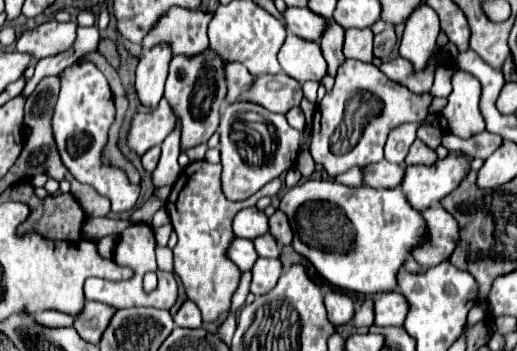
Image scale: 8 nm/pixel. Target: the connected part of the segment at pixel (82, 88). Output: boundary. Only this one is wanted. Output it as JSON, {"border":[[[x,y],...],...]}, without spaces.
{"border":[[[79,61],[61,71],[59,81],[61,91],[51,119],[51,127],[63,165],[71,171],[71,175],[77,181],[87,183],[95,187],[101,195],[109,197],[113,213],[125,213],[133,209],[133,205],[139,199],[139,185],[131,185],[123,171],[105,167],[101,163],[101,149],[107,143],[107,131],[115,119],[113,93],[105,75],[91,61]]]}

